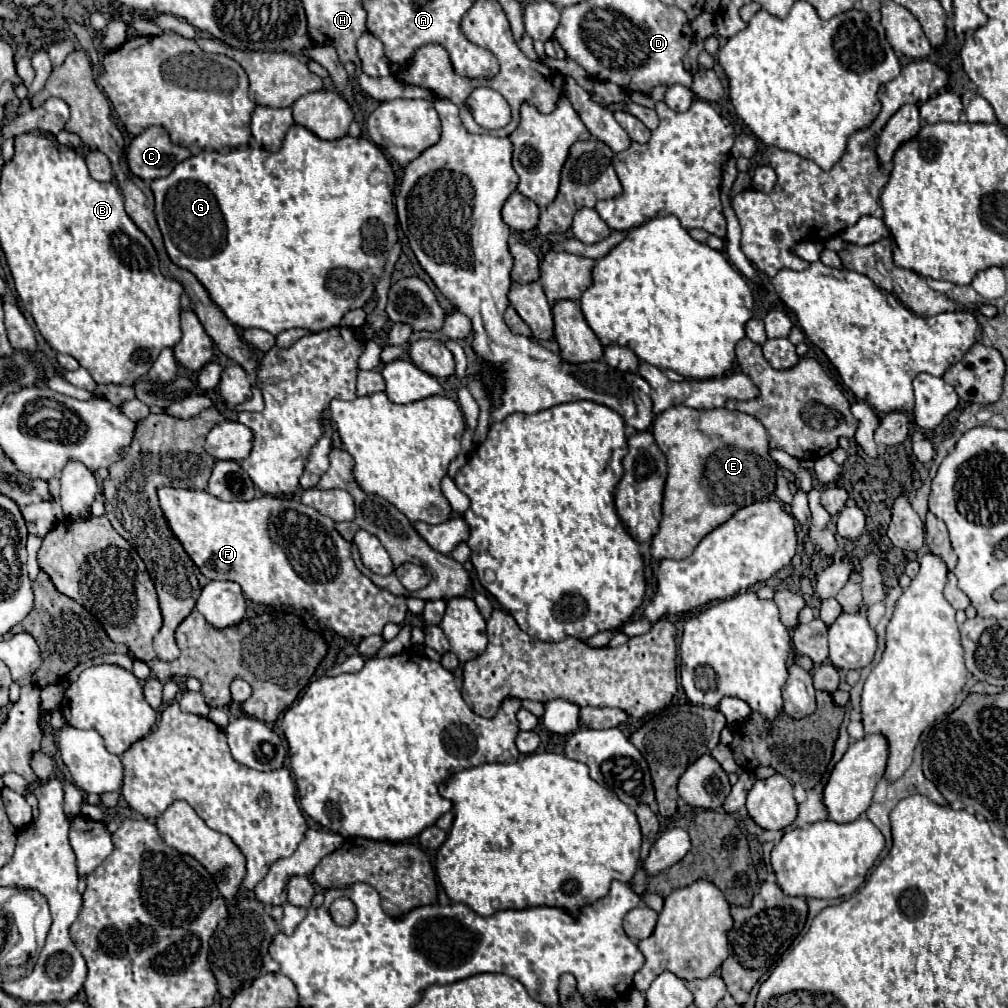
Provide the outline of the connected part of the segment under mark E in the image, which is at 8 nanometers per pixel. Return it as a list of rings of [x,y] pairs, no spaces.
[[[676,405],[656,415],[652,435],[668,465],[660,531],[650,549],[654,559],[686,559],[712,529],[728,521],[738,509],[766,501],[776,491],[778,465],[770,457],[766,429],[748,413],[698,411]]]

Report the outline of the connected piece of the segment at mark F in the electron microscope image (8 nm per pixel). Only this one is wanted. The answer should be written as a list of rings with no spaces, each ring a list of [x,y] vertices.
[[[158,489],[160,505],[164,517],[184,545],[190,559],[202,571],[206,579],[214,581],[234,581],[242,587],[246,599],[256,605],[274,607],[280,605],[284,609],[308,611],[318,627],[332,631],[334,635],[342,635],[346,639],[364,639],[368,635],[380,635],[386,623],[400,625],[406,619],[408,607],[406,597],[398,597],[388,593],[386,589],[376,587],[366,575],[358,571],[354,565],[350,543],[340,537],[330,517],[320,515],[312,507],[292,499],[292,497],[258,497],[252,501],[222,501],[212,497],[206,491],[190,491],[190,489]]]

